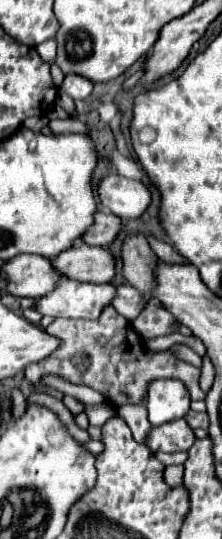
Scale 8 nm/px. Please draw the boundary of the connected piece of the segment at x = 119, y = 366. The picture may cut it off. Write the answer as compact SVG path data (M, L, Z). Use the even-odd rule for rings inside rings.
M112 306L104 308L98 320L58 318L46 328L46 332L60 338L62 344L54 354L50 354L42 362L36 362L24 370L24 376L32 384L40 384L46 374L54 374L72 384L86 384L98 390L112 406L124 406L124 404L140 402L142 396L146 394L150 380L176 378L186 384L192 400L206 398L206 392L202 392L202 388L198 386L200 368L182 362L168 350L156 352L156 354L150 352L144 346L142 338L134 332L130 322L122 318Z

